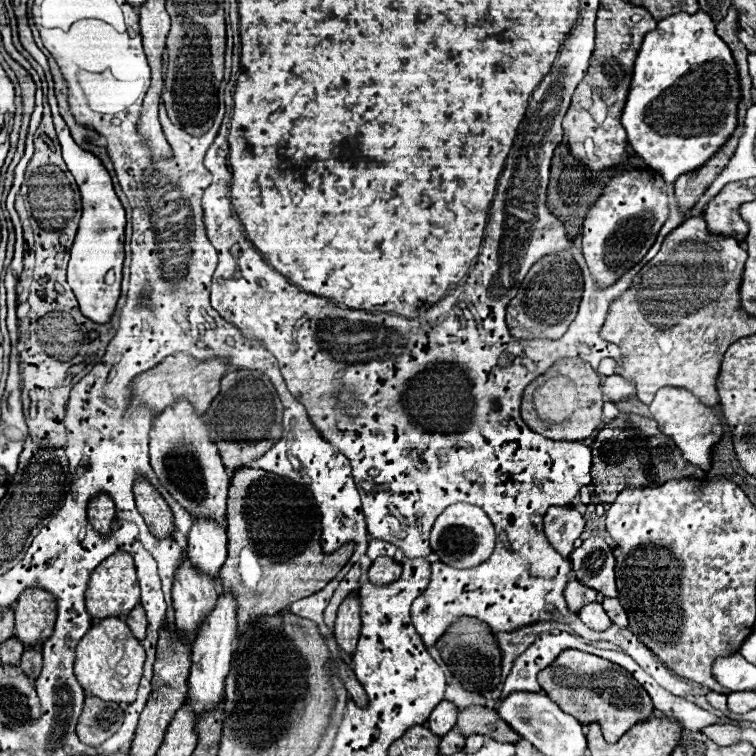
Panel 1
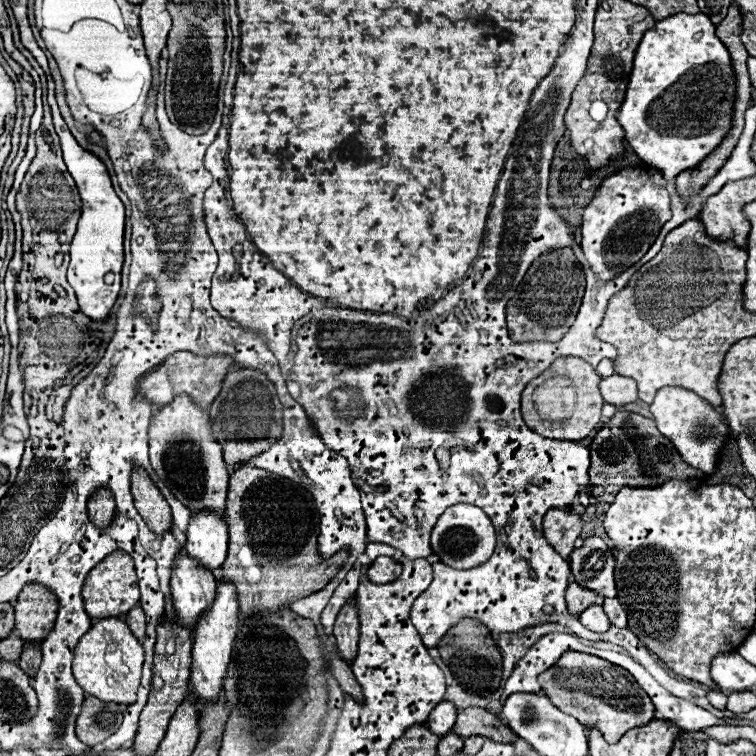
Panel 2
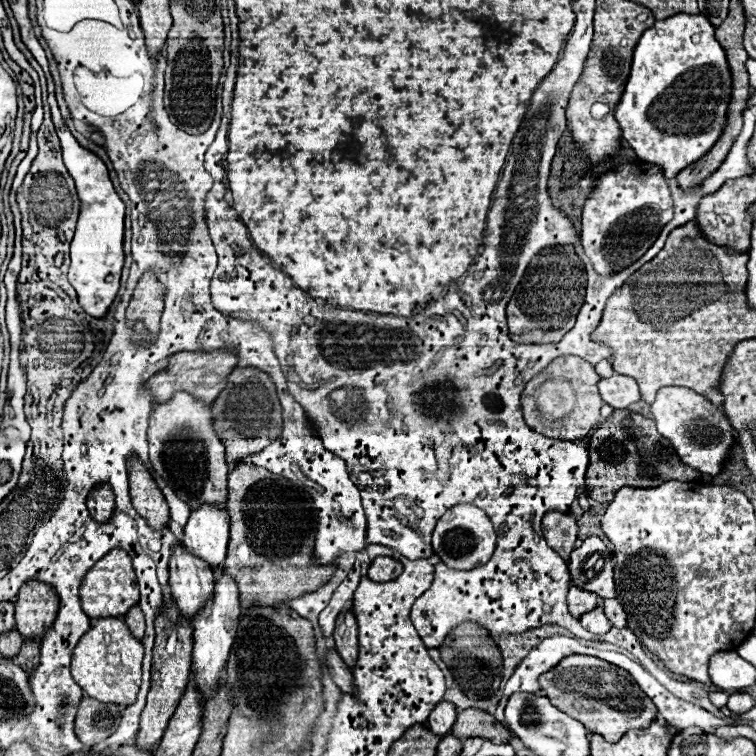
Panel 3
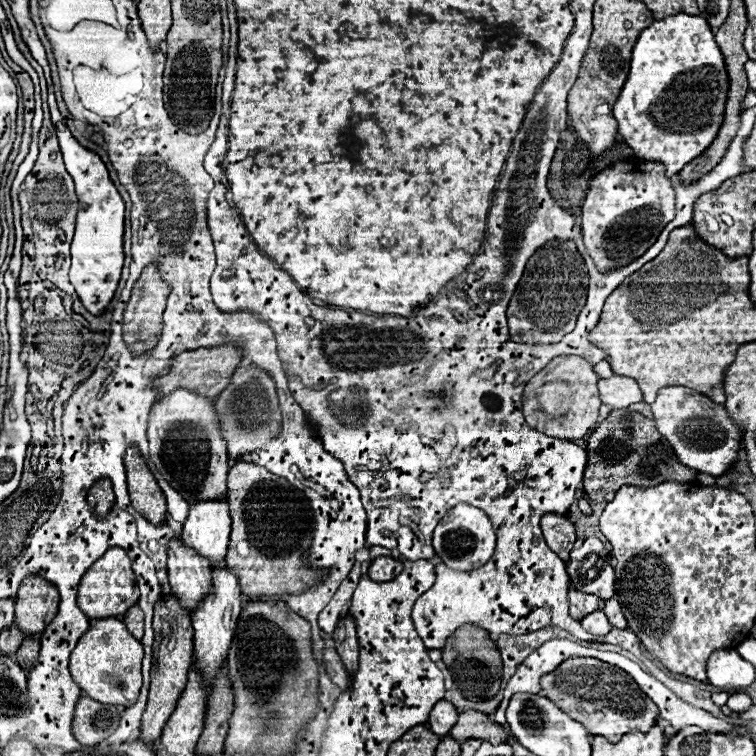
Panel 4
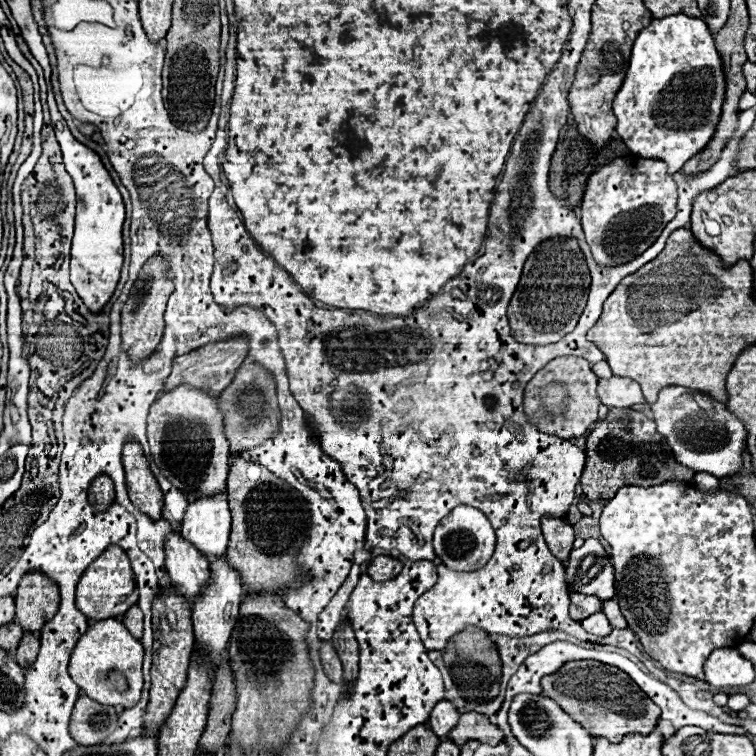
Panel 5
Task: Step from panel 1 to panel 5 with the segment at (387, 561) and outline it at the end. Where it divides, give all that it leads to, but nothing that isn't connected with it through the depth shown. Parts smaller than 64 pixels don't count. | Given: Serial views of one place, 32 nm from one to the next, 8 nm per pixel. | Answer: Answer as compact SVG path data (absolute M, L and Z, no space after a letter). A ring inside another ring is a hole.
M376 556L368 566L368 576L372 580L392 580L402 572L402 562L390 556Z

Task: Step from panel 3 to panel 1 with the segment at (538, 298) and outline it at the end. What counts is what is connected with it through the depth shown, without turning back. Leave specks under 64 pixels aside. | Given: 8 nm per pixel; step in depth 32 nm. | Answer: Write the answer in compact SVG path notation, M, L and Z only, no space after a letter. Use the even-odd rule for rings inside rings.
M560 252L548 258L542 258L530 268L516 298L512 298L506 308L506 322L512 336L522 340L560 338L564 330L570 326L570 322L576 318L582 290L584 290L584 280L570 252Z

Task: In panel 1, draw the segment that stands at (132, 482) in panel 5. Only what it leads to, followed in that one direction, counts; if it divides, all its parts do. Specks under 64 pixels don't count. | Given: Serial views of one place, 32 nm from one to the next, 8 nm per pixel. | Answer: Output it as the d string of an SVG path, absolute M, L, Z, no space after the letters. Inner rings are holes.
M140 480L134 486L136 494L136 506L146 520L148 528L156 538L170 538L174 536L174 516L166 500L160 496L160 492L154 486L148 486L148 482Z

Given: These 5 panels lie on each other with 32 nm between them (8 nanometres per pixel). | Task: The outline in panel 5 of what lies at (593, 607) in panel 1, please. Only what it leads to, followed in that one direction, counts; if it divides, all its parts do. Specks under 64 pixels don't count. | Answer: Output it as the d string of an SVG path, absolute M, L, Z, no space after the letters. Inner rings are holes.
M596 612L596 614L588 616L588 618L584 618L582 626L584 626L586 632L590 632L594 636L608 636L612 632L612 626L610 626L608 618L602 612Z

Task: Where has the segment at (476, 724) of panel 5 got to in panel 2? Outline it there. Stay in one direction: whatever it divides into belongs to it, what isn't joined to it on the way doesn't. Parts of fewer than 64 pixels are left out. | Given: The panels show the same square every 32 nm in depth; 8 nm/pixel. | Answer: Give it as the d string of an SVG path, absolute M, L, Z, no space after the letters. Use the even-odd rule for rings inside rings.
M466 708L458 712L454 732L468 738L468 734L484 734L494 742L514 742L518 736L492 712L484 708Z

